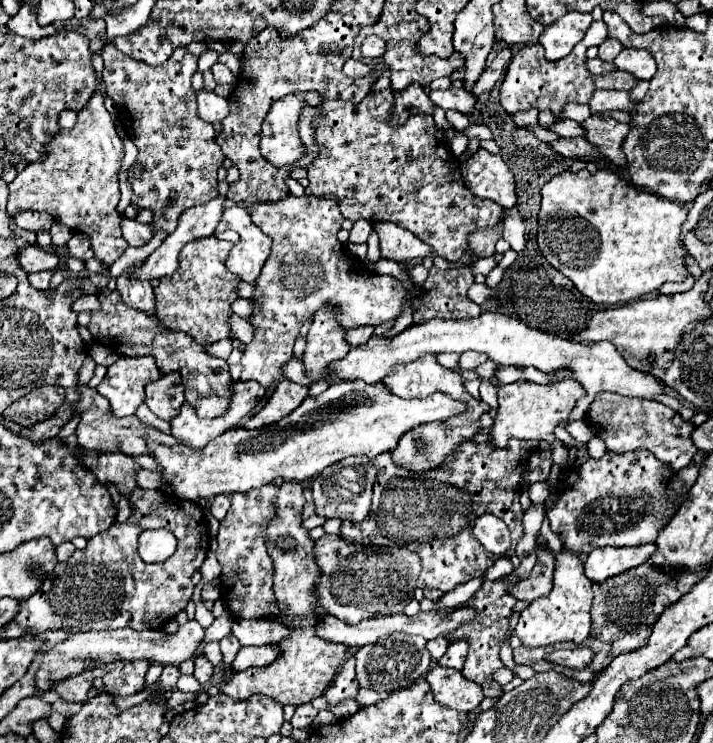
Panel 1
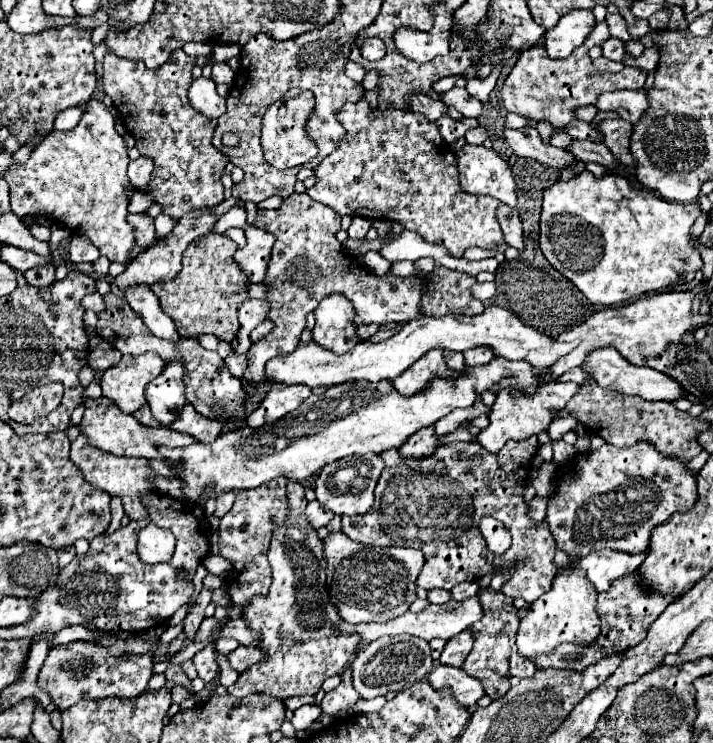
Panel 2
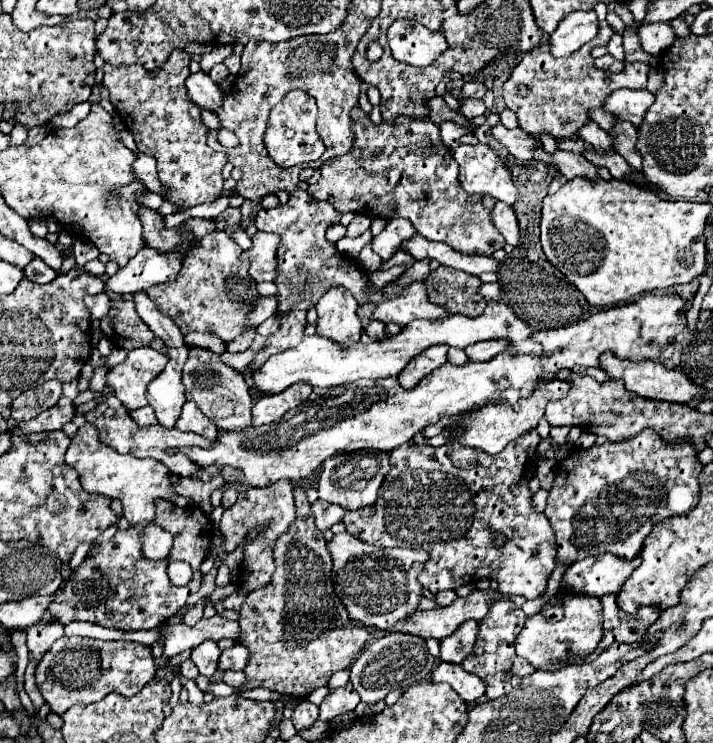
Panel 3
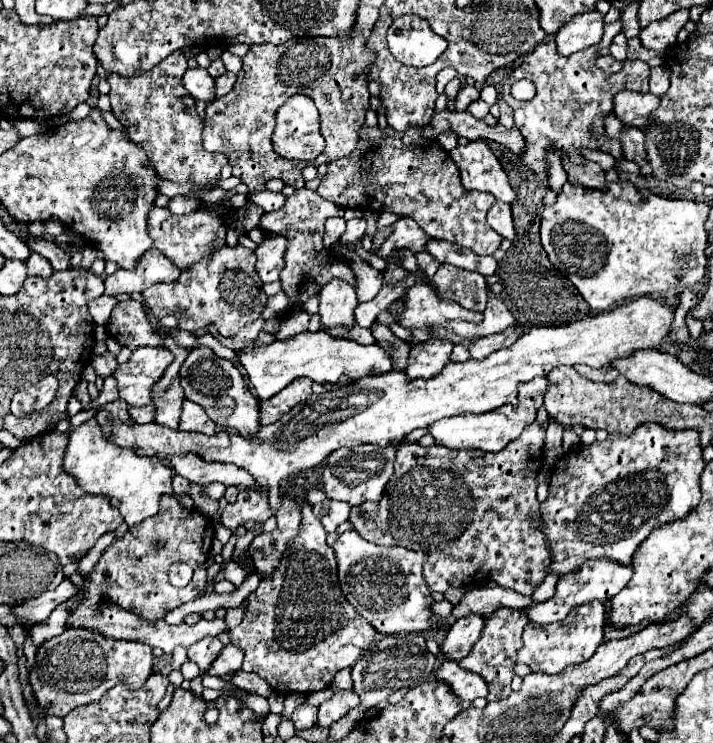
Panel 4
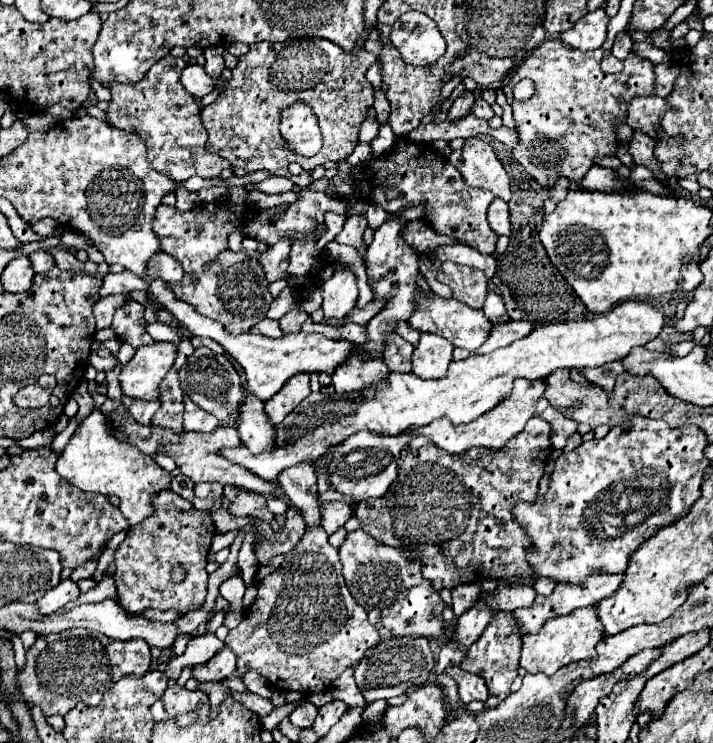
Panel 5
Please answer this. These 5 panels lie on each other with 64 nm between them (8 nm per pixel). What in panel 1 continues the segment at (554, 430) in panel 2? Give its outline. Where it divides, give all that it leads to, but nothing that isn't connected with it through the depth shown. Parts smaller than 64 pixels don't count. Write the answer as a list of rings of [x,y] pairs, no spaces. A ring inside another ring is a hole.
[[[484,312],[478,318],[472,320],[430,320],[428,324],[418,324],[406,328],[402,334],[394,338],[384,336],[372,336],[366,344],[360,344],[352,348],[344,360],[338,360],[332,364],[332,376],[340,380],[364,380],[366,384],[376,384],[384,376],[388,376],[390,368],[396,364],[408,364],[412,360],[418,360],[424,354],[436,354],[436,352],[456,352],[462,354],[466,350],[476,350],[488,354],[490,360],[503,366],[534,366],[546,374],[552,374],[556,370],[570,370],[570,378],[580,382],[586,390],[586,396],[578,400],[568,420],[559,426],[565,428],[568,422],[578,420],[585,413],[594,396],[598,392],[616,392],[620,396],[638,396],[638,398],[652,398],[656,394],[666,394],[668,388],[660,384],[656,378],[636,372],[624,364],[624,358],[618,354],[616,346],[610,342],[598,342],[592,346],[560,338],[556,334],[540,332],[524,322],[510,318],[500,312]]]

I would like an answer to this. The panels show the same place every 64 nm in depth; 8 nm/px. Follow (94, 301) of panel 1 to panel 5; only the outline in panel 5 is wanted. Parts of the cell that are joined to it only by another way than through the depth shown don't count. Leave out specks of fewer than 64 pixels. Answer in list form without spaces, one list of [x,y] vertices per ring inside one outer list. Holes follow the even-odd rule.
[[[108,296],[108,298],[100,298],[96,304],[94,304],[94,318],[96,318],[96,328],[102,330],[102,328],[110,328],[112,324],[112,314],[116,308],[124,306],[128,298],[126,296]]]

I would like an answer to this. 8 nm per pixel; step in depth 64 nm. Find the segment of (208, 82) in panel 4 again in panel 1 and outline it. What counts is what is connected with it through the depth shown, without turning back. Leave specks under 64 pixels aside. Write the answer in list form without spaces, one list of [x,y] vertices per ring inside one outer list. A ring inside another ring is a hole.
[[[200,90],[198,92],[198,116],[210,124],[214,122],[222,122],[230,108],[228,108],[228,100],[226,98],[220,98],[216,96],[214,92],[206,92],[206,90]]]

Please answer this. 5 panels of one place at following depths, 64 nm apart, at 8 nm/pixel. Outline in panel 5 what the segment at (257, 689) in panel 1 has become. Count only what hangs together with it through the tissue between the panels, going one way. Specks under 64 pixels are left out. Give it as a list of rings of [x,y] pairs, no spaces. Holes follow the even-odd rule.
[[[322,526],[306,528],[296,548],[288,552],[284,562],[258,584],[258,594],[252,608],[246,612],[244,620],[226,636],[226,646],[238,654],[240,674],[254,670],[264,676],[276,690],[296,690],[310,696],[314,692],[326,692],[346,668],[356,666],[368,648],[374,648],[380,642],[380,634],[368,622],[364,608],[352,600],[340,568],[342,564],[338,550],[328,544],[326,530]]]

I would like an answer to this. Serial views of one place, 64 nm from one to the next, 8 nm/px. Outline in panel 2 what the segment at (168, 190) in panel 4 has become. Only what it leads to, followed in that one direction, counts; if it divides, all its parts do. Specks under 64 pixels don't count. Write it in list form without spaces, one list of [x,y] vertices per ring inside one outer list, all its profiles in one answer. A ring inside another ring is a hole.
[[[140,156],[131,160],[128,165],[127,175],[134,187],[146,188],[150,184],[150,176],[154,169],[154,162],[151,158]]]

